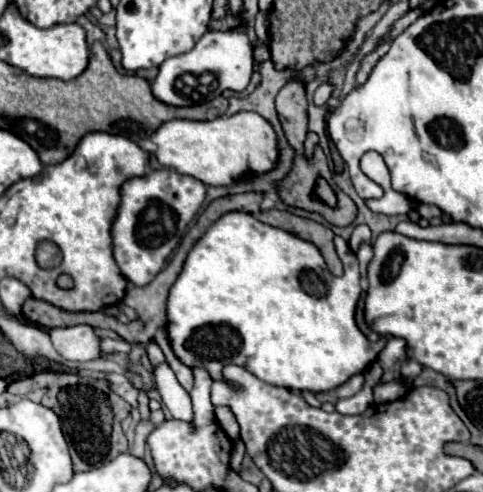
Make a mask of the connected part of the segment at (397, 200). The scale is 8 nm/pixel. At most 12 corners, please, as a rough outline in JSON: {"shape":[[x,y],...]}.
{"shape":[[386,189],[380,199],[364,201],[374,213],[402,215],[410,211],[406,195]]}

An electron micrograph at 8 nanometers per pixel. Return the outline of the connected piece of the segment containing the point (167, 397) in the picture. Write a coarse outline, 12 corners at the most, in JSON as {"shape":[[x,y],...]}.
{"shape":[[158,365],[155,382],[174,419],[192,419],[188,391],[168,365]]}

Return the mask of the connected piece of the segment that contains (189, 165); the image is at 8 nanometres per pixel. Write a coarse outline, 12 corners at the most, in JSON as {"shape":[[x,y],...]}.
{"shape":[[258,113],[172,119],[150,141],[164,167],[232,185],[276,165]]}

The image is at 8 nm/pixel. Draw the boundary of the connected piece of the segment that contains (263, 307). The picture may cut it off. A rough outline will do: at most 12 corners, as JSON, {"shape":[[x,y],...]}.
{"shape":[[228,211],[168,291],[186,367],[330,391],[386,339],[296,235]]}

